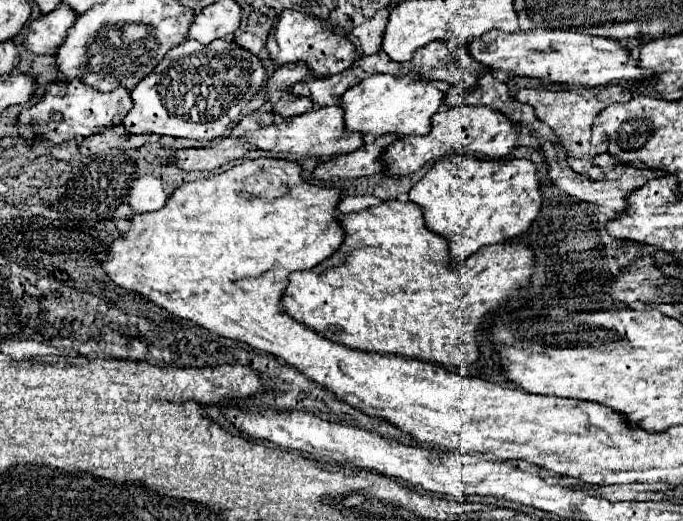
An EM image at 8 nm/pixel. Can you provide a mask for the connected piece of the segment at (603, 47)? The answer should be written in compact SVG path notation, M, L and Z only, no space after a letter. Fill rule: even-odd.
M532 29L532 31L490 31L478 39L468 41L470 55L496 71L514 73L520 77L538 77L548 79L550 83L570 83L578 87L600 87L614 81L636 81L652 77L648 69L642 69L636 57L626 45L614 39L592 37L572 31L554 31L554 29Z

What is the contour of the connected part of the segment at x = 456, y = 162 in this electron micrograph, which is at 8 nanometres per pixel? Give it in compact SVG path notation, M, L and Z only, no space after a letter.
M452 155L436 161L408 197L424 209L426 225L450 241L452 261L462 263L486 245L524 233L540 213L542 185L536 177L536 165L528 159L510 159L496 167L494 159Z

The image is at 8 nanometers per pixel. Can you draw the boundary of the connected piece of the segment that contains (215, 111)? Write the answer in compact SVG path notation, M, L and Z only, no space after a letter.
M232 37L208 45L186 39L132 89L134 109L130 109L122 125L132 135L156 133L214 141L230 135L240 113L266 85L266 79L268 73L262 61L252 51L236 45Z

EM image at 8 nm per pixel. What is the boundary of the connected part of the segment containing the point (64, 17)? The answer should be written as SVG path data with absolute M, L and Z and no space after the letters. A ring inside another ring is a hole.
M60 5L54 11L34 19L24 35L24 45L32 53L56 53L68 35L68 29L76 23L78 13L68 5Z

